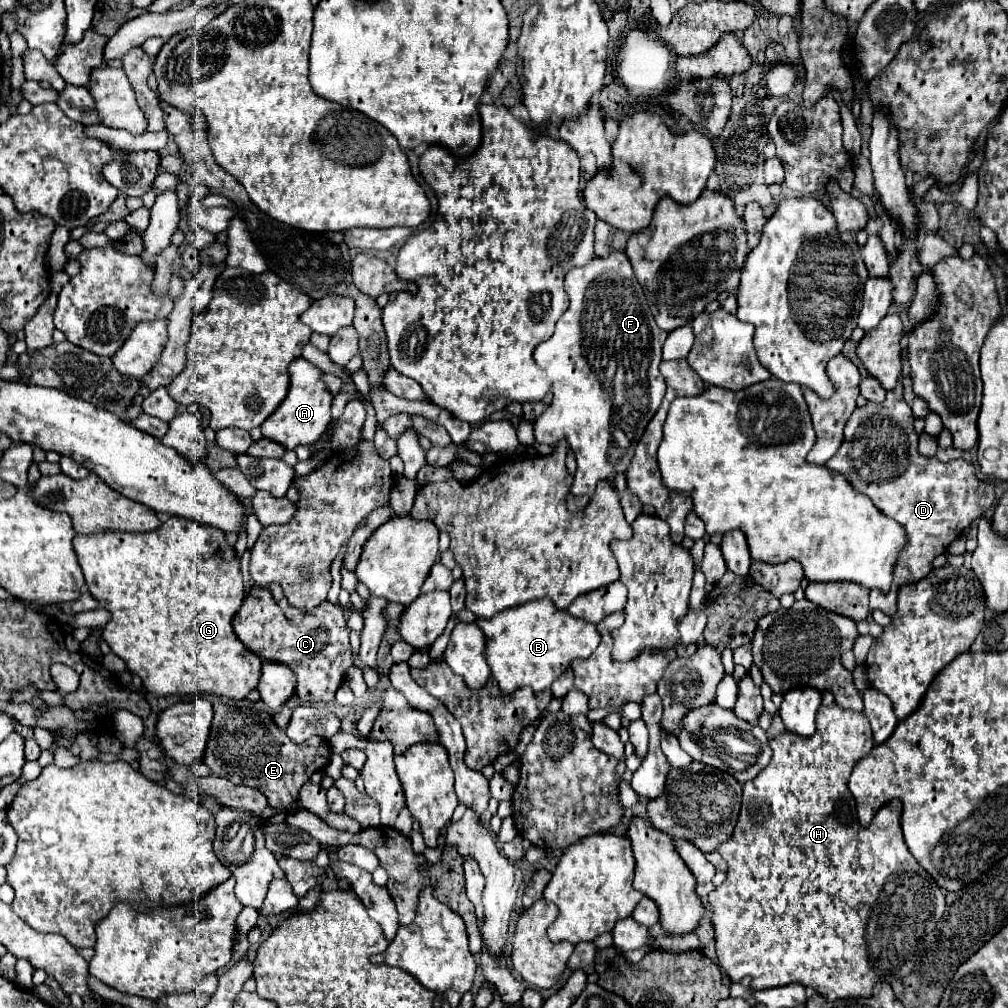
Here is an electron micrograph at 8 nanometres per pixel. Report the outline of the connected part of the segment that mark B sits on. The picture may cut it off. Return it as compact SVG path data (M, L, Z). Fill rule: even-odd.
M549 599L509 607L491 619L477 619L477 625L487 637L487 663L505 693L513 693L525 685L533 691L549 689L573 659L587 659L601 643L601 635L593 623L573 617L569 611L559 611Z

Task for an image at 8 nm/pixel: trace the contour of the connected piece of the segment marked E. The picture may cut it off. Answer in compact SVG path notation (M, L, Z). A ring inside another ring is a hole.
M215 703L213 707L215 707L215 717L213 717L211 737L207 743L203 763L213 771L213 775L225 777L235 785L257 787L271 803L271 809L289 811L291 805L297 801L297 793L303 787L303 783L309 781L309 777L315 771L321 771L327 767L329 757L331 757L331 747L329 747L327 739L313 737L301 745L295 745L293 741L289 741L287 733L275 725L275 721L269 713L245 713L233 705L225 705L225 703Z

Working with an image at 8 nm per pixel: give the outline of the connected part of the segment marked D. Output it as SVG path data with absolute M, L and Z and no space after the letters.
M867 403L865 407L859 407L853 411L851 419L845 425L845 439L841 449L825 463L825 467L829 467L835 473L845 475L845 479L849 479L849 483L853 485L853 489L857 493L867 495L873 505L887 517L895 519L907 535L907 543L901 549L901 555L897 555L897 563L893 569L893 583L889 593L881 593L881 591L871 591L871 611L873 609L881 609L885 613L893 613L897 607L897 591L901 585L905 583L915 583L923 577L927 577L931 573L931 561L945 553L947 545L965 529L969 527L975 519L981 519L983 515L989 513L989 509L995 503L995 491L993 491L993 483L987 481L979 481L975 475L975 467L971 463L967 463L965 459L955 459L955 461L947 461L941 463L939 459L927 459L921 457L921 453L917 451L917 433L913 429L913 417L909 421L893 421L889 417L889 411L885 407L885 403Z

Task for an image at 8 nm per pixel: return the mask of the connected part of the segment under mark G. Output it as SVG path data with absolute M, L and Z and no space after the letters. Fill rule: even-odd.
M169 517L159 529L149 533L109 531L101 535L75 535L73 547L89 593L111 613L111 621L103 627L103 639L141 677L151 695L213 693L229 699L245 699L257 687L263 661L239 641L231 625L245 599L245 591L239 555L227 545L225 533L195 519Z

